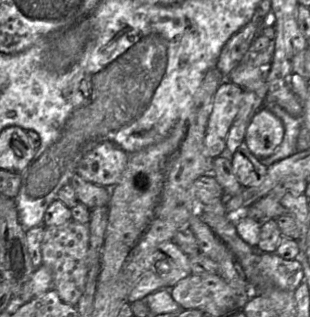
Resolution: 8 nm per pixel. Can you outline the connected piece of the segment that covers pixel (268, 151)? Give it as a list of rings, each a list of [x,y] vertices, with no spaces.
[[[261,107],[252,117],[243,142],[260,161],[270,156],[281,143],[284,125],[267,107]]]

